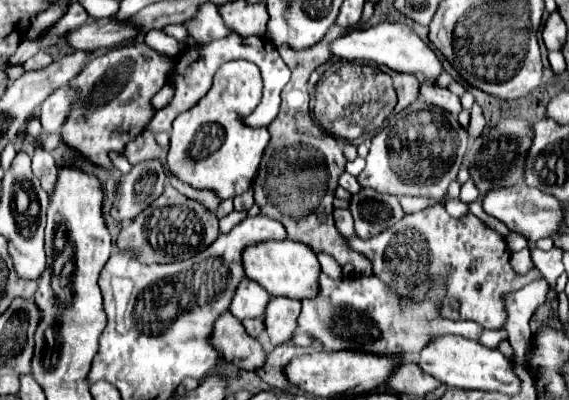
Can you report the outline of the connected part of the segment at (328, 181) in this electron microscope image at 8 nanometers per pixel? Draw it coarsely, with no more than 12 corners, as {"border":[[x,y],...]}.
{"border":[[321,44],[277,48],[291,70],[253,190],[289,240],[369,276],[331,216],[345,156],[309,114]]}

